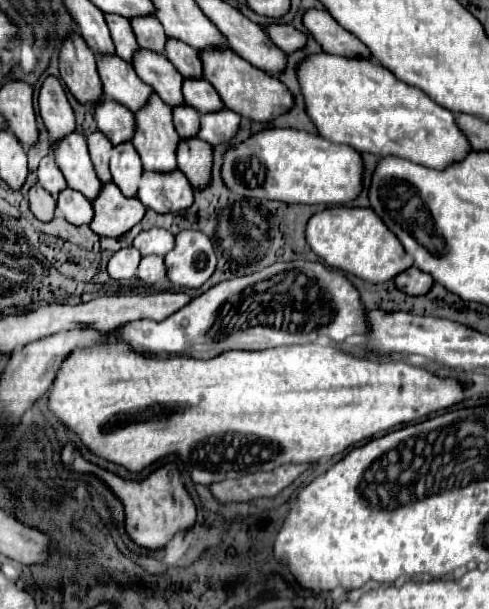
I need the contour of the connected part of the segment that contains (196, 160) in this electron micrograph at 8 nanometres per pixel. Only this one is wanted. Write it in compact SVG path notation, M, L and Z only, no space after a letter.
M199 138L181 140L177 150L177 164L193 188L207 188L211 180L213 146Z

